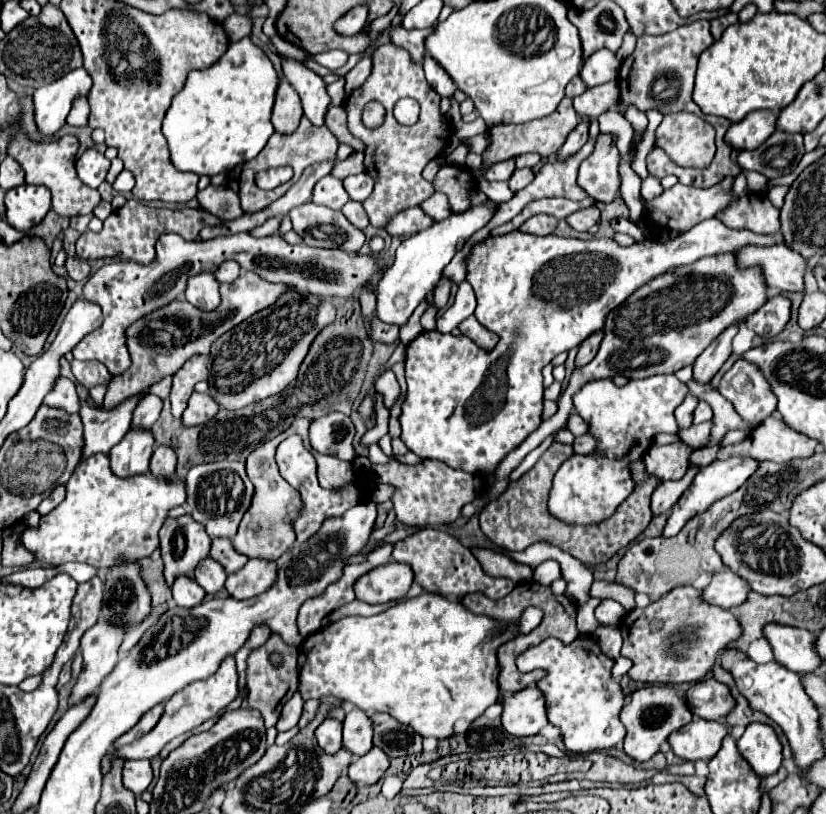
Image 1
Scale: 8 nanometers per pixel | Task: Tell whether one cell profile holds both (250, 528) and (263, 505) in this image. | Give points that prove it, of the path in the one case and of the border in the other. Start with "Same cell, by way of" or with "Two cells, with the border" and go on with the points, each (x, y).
Same cell, by way of (257, 516)

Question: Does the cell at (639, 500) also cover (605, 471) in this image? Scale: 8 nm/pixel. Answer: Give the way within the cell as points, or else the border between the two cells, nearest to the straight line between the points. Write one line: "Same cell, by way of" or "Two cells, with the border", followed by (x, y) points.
Two cells, with the border (613, 514), (616, 514), (619, 506), (626, 502), (626, 499), (635, 489), (631, 466), (637, 462)

